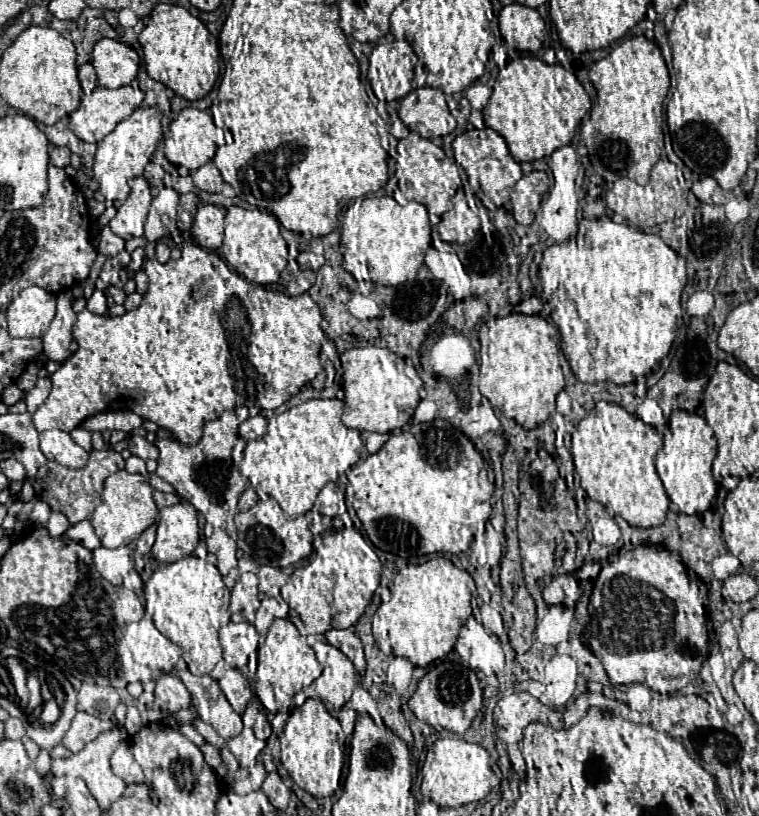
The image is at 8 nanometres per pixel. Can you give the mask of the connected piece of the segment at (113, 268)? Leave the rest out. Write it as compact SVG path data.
M109 257L103 265L102 272L98 276L98 288L106 290L108 286L117 284L120 280L121 266L111 257Z

